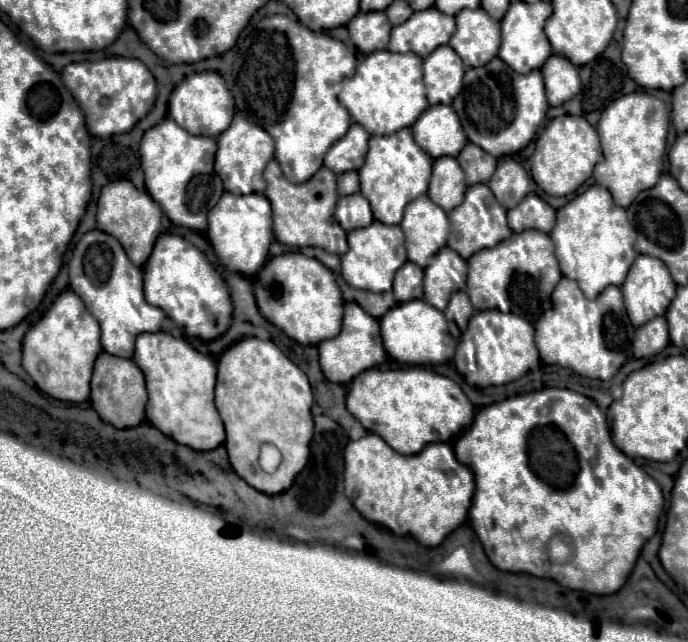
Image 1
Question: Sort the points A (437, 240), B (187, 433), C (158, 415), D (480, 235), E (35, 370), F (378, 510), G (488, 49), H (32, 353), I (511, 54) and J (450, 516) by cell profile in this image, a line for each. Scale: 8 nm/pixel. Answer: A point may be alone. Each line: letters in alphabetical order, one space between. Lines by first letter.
A
B C
D
E H
F J
G
I

